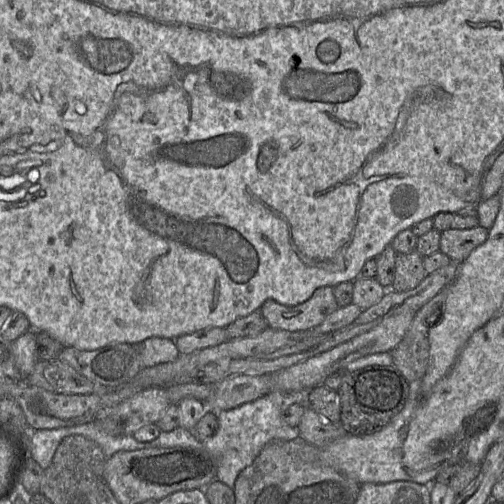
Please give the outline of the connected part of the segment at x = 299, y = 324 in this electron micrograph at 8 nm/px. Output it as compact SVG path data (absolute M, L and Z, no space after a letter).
M322 286L301 304L286 306L268 299L259 310L267 321L268 328L293 332L311 330L338 308L333 287Z

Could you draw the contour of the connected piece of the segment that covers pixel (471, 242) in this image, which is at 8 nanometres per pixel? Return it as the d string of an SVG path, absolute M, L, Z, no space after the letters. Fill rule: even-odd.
M481 226L469 229L448 229L441 232L439 250L452 261L462 263L469 254L483 244L489 230Z

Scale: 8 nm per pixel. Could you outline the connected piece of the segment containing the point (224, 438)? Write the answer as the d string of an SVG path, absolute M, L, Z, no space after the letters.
M310 390L271 391L254 401L238 407L217 411L216 432L202 442L203 448L216 463L216 479L230 488L242 470L251 465L262 449L273 440L290 441L299 437L298 427L291 427L282 419L282 413L292 404L306 404Z

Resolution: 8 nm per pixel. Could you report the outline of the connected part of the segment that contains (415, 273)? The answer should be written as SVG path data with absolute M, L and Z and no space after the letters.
M416 250L411 253L397 253L390 290L398 292L411 290L418 286L425 276L423 257Z

